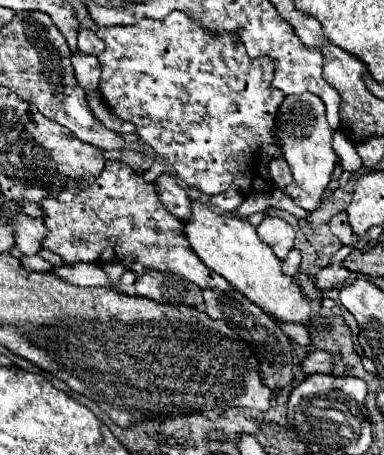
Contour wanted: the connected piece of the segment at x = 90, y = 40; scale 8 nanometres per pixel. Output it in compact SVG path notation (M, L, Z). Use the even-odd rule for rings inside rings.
M81 28L79 38L77 38L77 48L81 48L81 52L93 52L93 54L97 56L97 54L103 52L105 44L103 44L101 38L95 36L93 30L89 30L89 28Z

